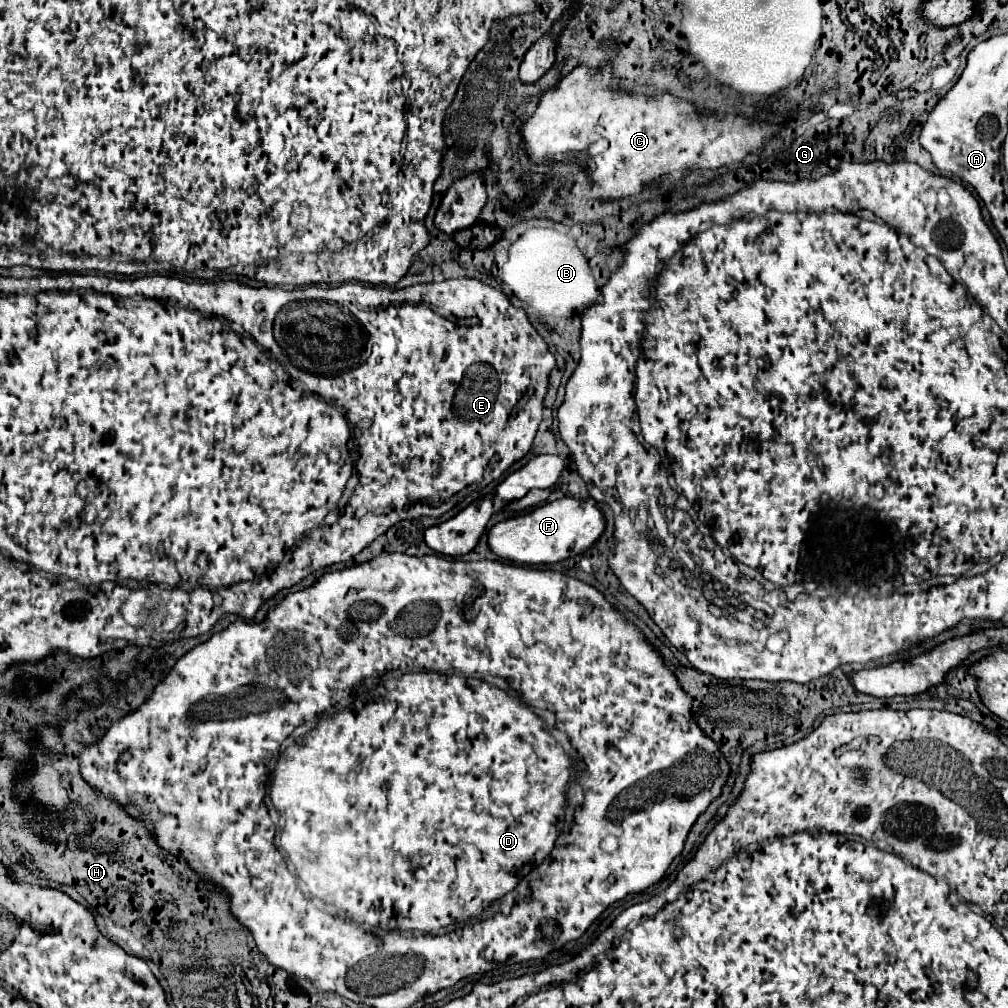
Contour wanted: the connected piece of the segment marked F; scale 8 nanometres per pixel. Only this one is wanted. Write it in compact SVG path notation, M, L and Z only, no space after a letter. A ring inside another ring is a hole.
M559 498L555 502L545 502L529 514L519 514L495 524L489 534L489 548L501 556L505 562L515 564L547 564L561 562L575 554L581 554L593 546L605 530L605 518L593 500L579 498Z

